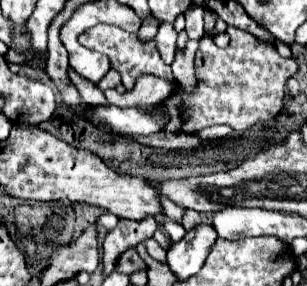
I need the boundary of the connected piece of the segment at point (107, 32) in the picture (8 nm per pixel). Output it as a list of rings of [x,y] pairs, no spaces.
[[[99,24],[99,26],[93,26],[89,28],[87,32],[83,32],[79,36],[79,42],[89,48],[89,50],[97,50],[101,54],[105,54],[111,62],[111,68],[117,70],[121,74],[121,82],[125,88],[133,88],[135,84],[135,78],[139,74],[153,74],[153,76],[159,76],[163,78],[165,82],[169,84],[177,84],[177,80],[173,78],[173,72],[171,72],[171,66],[167,66],[163,62],[163,58],[159,56],[159,50],[157,50],[157,44],[155,40],[147,40],[147,42],[141,42],[137,38],[137,34],[131,34],[131,32],[125,32],[117,26],[111,26],[111,24]]]

